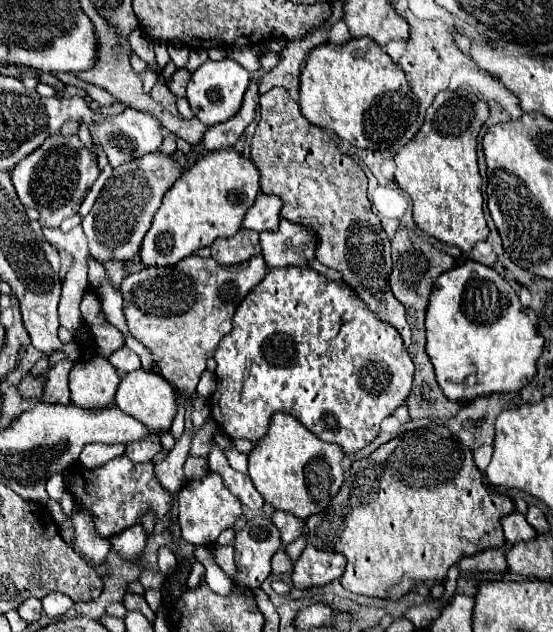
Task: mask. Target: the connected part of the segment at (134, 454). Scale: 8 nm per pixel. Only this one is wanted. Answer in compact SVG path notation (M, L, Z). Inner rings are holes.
M125 448L125 456L131 462L149 462L161 448Z

